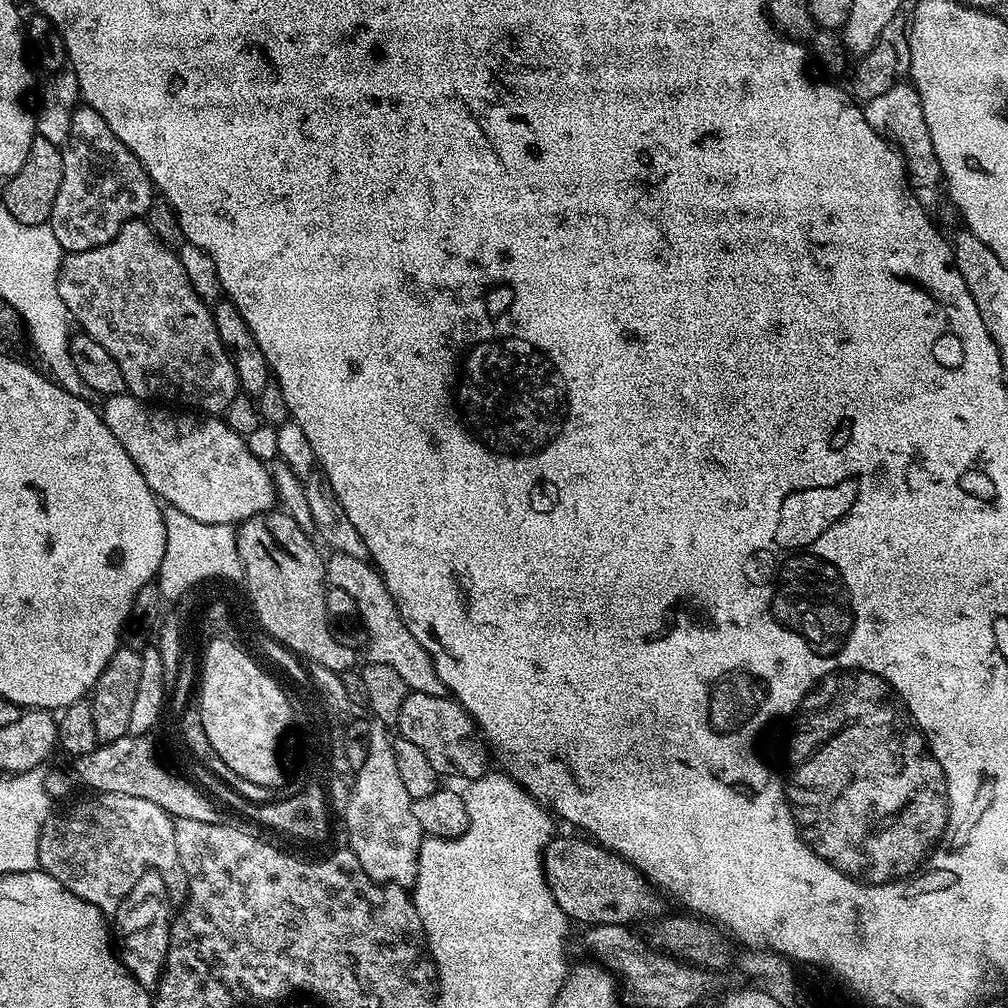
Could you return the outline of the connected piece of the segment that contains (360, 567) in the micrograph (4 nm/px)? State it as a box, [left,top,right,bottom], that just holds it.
[325,552,446,696]

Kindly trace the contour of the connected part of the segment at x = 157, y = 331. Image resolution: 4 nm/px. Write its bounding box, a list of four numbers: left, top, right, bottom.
[58,219,241,414]

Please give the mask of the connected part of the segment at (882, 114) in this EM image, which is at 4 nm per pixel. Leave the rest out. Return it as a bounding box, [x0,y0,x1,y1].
[863,82,942,189]

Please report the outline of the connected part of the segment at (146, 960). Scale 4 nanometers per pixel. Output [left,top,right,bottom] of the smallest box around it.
[114,872,172,989]

